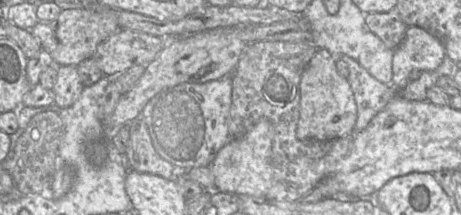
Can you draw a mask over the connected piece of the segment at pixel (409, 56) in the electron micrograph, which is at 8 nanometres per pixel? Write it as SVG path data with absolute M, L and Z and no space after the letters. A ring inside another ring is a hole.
M409 26L402 43L394 50L392 60L392 86L402 90L413 70L429 72L436 70L443 62L443 44L426 30Z

